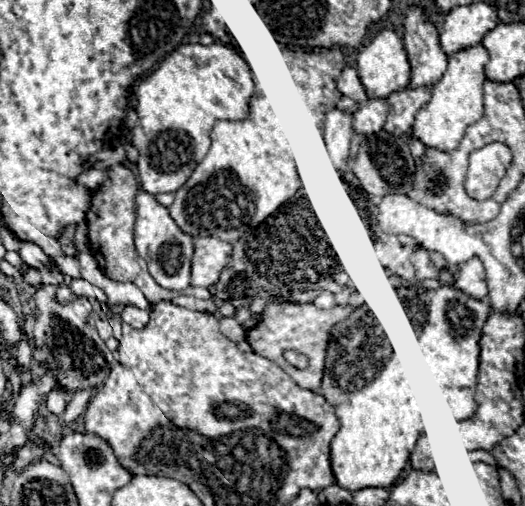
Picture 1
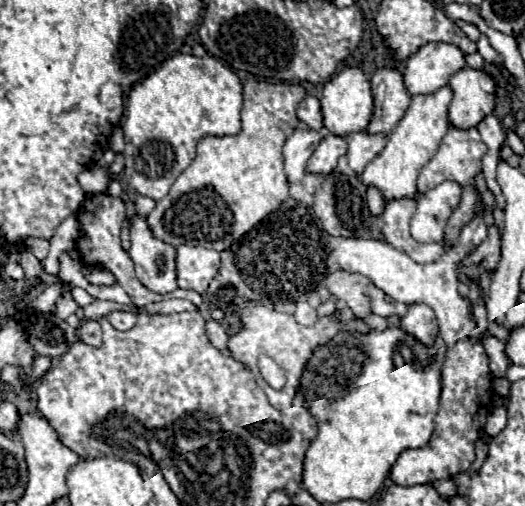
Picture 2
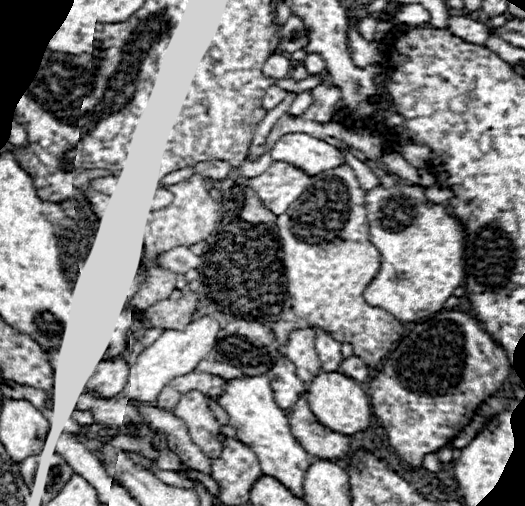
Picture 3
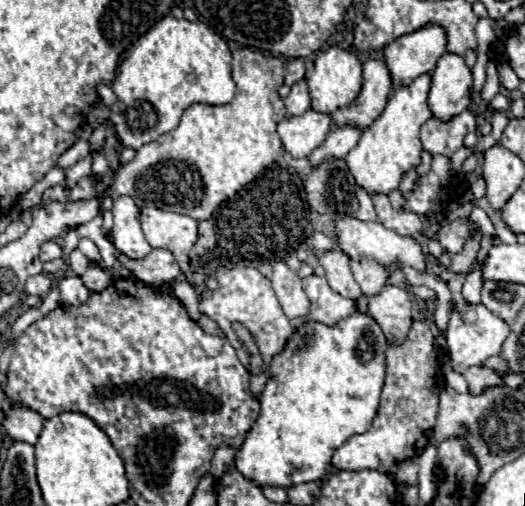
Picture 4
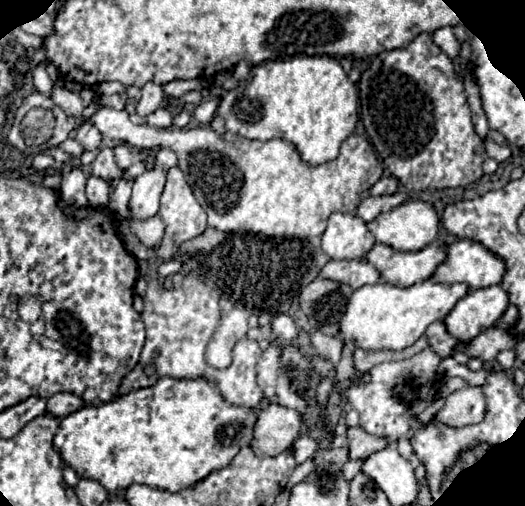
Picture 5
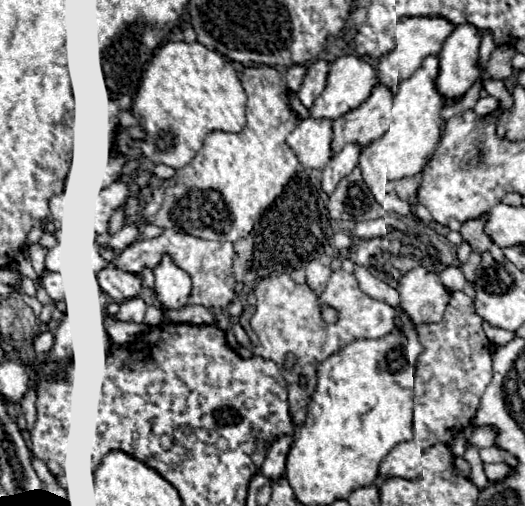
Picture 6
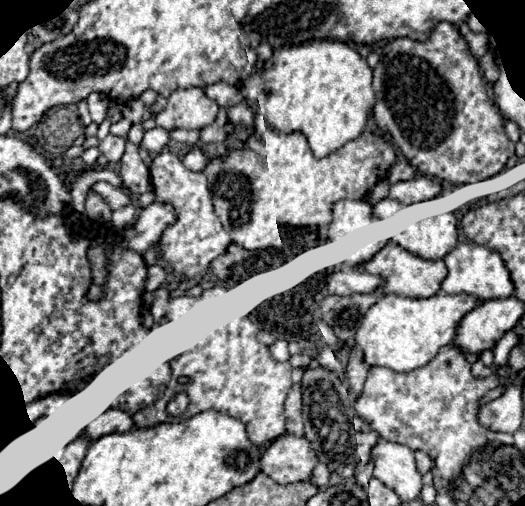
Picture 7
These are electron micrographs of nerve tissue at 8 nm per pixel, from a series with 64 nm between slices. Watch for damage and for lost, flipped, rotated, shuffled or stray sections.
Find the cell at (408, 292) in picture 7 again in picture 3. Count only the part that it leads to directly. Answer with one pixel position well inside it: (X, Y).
(323, 444)

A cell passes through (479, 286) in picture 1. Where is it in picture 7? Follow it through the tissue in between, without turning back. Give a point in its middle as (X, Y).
(288, 460)

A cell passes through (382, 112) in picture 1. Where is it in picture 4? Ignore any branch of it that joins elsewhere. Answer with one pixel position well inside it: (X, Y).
(301, 135)

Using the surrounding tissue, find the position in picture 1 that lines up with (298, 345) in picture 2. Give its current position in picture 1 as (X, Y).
(325, 329)

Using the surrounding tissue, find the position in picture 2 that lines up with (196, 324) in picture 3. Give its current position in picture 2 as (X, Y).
(356, 269)

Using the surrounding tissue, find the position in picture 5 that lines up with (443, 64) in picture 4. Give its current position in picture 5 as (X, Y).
(495, 291)

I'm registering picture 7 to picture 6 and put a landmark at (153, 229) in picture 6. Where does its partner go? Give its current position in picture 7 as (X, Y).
(197, 165)

